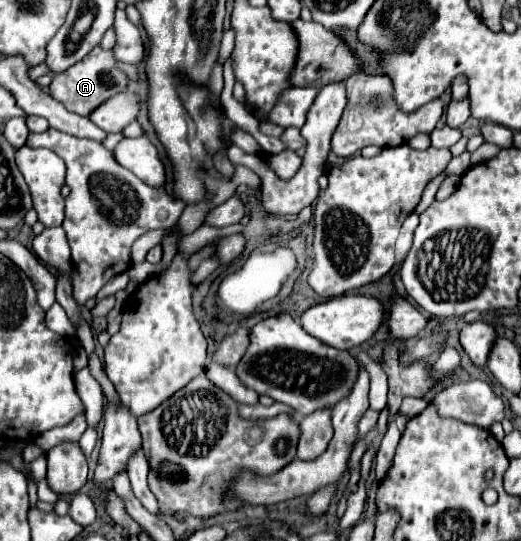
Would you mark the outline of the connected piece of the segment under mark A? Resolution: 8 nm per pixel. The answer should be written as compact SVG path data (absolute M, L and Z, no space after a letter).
M93 48L89 56L85 56L83 60L79 60L65 72L59 72L53 76L49 84L49 94L55 100L59 100L67 110L81 114L81 116L89 116L101 102L105 102L109 96L121 92L127 86L125 74L121 74L113 64L115 64L115 56L111 50Z

